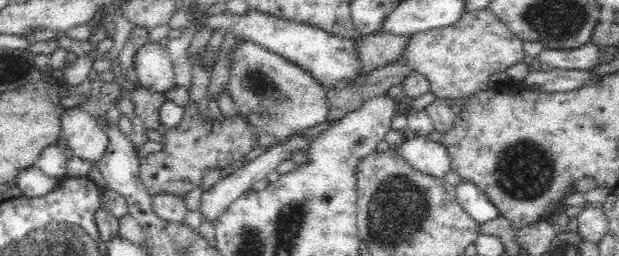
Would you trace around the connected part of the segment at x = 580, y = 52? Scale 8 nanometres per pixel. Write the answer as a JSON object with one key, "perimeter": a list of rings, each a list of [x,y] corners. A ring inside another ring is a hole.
{"perimeter":[[[591,42],[585,43],[580,49],[551,49],[544,48],[535,56],[539,64],[548,64],[553,68],[562,68],[565,70],[591,70],[599,66],[601,58],[601,49]]]}

